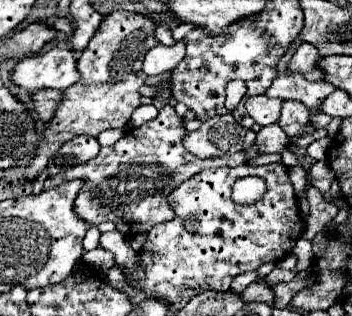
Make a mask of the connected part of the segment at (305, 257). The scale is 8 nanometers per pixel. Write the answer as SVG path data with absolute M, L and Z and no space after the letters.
M298 239L294 245L294 255L298 257L296 271L306 271L312 261L312 243L308 239Z

